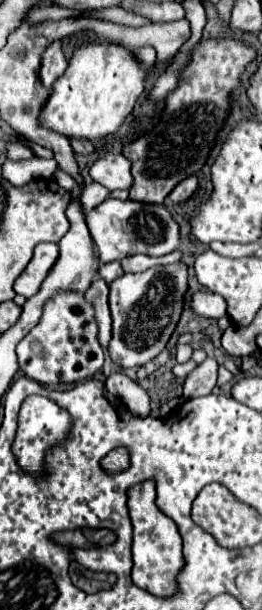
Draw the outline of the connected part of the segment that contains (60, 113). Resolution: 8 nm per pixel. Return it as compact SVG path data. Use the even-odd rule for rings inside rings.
M114 43L82 45L74 51L64 75L50 89L48 101L44 103L44 107L38 115L38 121L44 129L60 133L66 139L86 139L86 141L104 139L108 135L114 135L122 127L126 117L132 113L136 99L144 91L144 81L146 81L146 69L136 61L136 57L130 49L126 49L122 45L114 45Z

